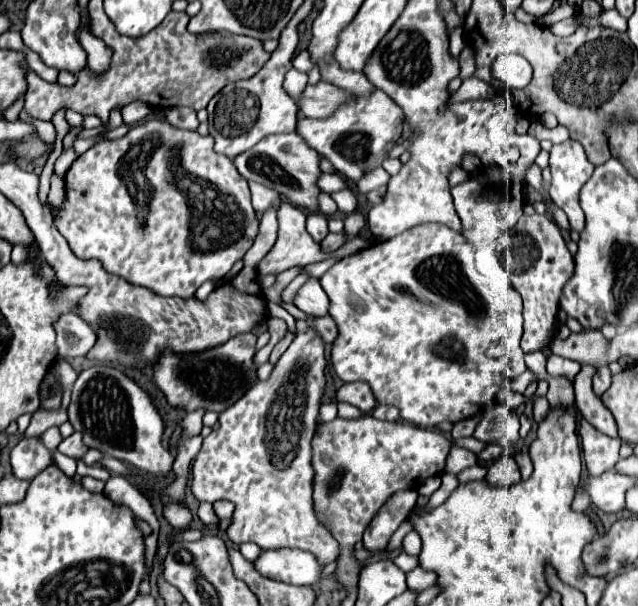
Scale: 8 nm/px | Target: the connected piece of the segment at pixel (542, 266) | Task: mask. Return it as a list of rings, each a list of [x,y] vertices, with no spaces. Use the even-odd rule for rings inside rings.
[[[523,215],[515,229],[509,231],[509,237],[511,243],[503,251],[503,257],[507,257],[505,267],[515,289],[523,297],[525,333],[521,339],[521,349],[523,353],[533,353],[547,347],[557,331],[559,295],[563,293],[567,279],[571,279],[575,265],[557,223],[551,221],[547,215]]]

